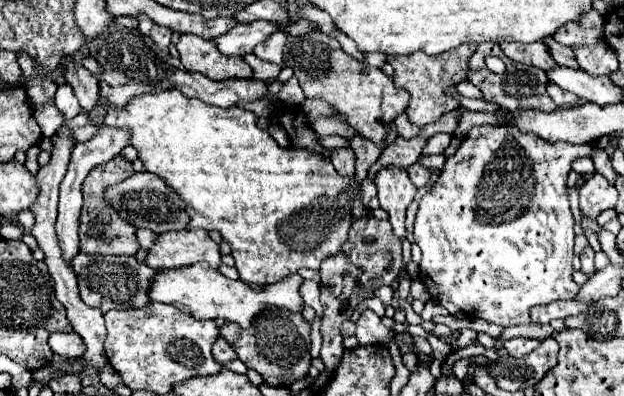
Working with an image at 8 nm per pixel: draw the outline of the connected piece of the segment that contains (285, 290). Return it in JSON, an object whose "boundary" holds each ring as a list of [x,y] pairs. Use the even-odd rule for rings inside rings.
{"boundary":[[[202,261],[202,263],[186,267],[186,269],[182,267],[182,269],[158,271],[150,293],[152,293],[152,301],[174,305],[176,309],[180,309],[196,319],[226,319],[226,321],[234,321],[246,329],[248,325],[252,325],[252,317],[256,317],[256,313],[262,313],[268,307],[284,307],[284,309],[302,313],[302,309],[306,305],[300,295],[302,283],[304,283],[304,279],[298,273],[294,273],[294,275],[288,275],[284,281],[264,285],[260,291],[256,291],[242,279],[232,281],[232,279],[224,277],[220,271],[204,265],[204,261]]]}

